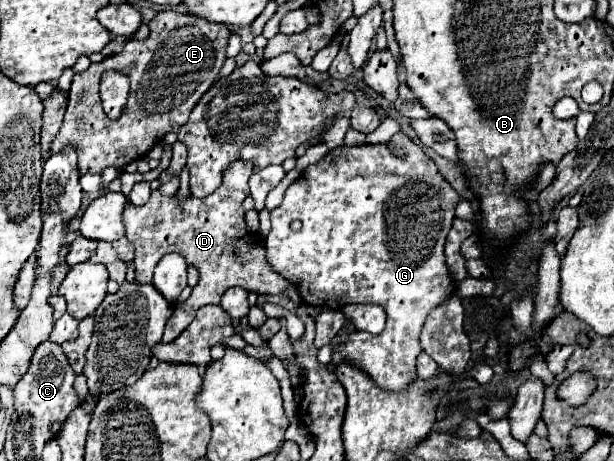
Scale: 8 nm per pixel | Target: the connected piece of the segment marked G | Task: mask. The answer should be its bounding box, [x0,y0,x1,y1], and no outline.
[266,132,460,392]

